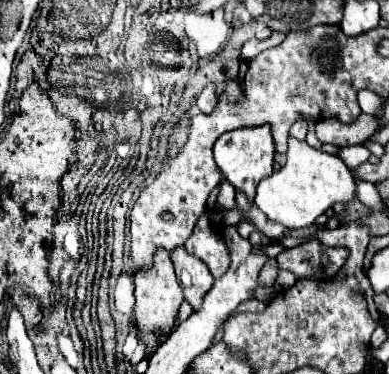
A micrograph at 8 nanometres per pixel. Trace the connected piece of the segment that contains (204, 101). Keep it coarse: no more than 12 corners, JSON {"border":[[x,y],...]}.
{"border":[[208,85],[196,99],[202,113],[212,111],[218,95]]}

